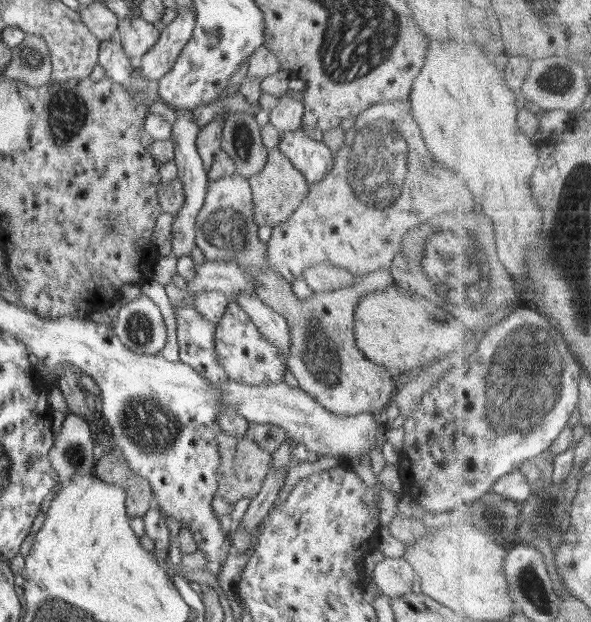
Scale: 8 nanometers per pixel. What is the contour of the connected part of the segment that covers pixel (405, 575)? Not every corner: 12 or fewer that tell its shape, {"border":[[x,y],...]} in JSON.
{"border":[[385,558],[372,578],[380,594],[410,593],[416,580],[403,558]]}

